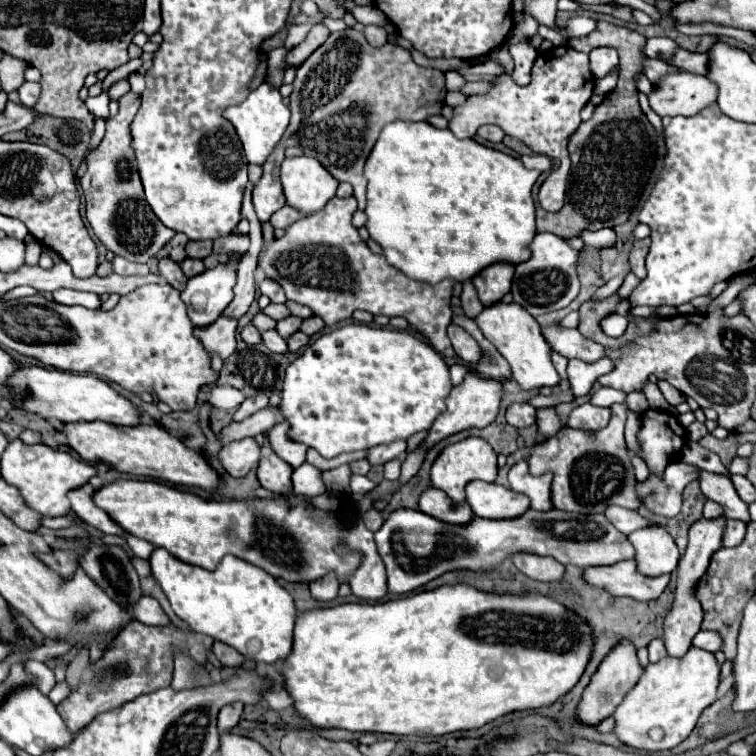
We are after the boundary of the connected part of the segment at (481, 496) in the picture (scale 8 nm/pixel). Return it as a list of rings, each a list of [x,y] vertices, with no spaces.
[[[470,481],[466,485],[466,503],[472,507],[474,515],[488,519],[520,517],[520,513],[530,507],[528,497],[486,481]]]

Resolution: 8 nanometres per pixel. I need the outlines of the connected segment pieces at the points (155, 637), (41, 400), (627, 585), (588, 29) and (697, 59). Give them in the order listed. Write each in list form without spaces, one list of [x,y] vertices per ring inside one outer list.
[[[132,621],[118,639],[108,647],[104,657],[96,665],[88,665],[84,677],[74,693],[70,693],[62,703],[58,703],[58,713],[62,715],[70,733],[84,729],[96,715],[116,709],[128,701],[134,701],[140,695],[152,693],[160,687],[168,687],[172,679],[172,653],[184,649],[192,653],[198,661],[206,661],[206,649],[212,647],[212,637],[188,633],[174,625],[150,627],[144,623]]]
[[[20,367],[16,375],[10,379],[10,385],[14,389],[30,389],[30,397],[24,401],[18,401],[16,407],[24,407],[30,413],[36,413],[38,417],[50,419],[56,417],[64,423],[72,421],[106,421],[114,425],[140,425],[142,411],[122,397],[118,391],[112,389],[112,385],[96,375],[78,375],[78,373],[66,373],[56,369],[44,369],[44,367]]]
[[[634,559],[620,561],[608,567],[588,567],[584,569],[584,581],[592,587],[604,589],[614,597],[632,597],[636,601],[652,601],[662,595],[670,575],[644,577],[636,571]]]
[[[572,17],[564,27],[570,37],[584,37],[596,29],[596,21],[590,17]]]
[[[678,49],[678,53],[670,63],[684,71],[706,75],[706,53],[690,53],[686,49]]]

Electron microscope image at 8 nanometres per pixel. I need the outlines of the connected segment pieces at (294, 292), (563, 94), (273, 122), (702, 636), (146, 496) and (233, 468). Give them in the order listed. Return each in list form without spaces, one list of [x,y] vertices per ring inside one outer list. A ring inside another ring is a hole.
[[[332,197],[320,213],[298,219],[286,229],[284,237],[262,247],[258,267],[266,277],[276,279],[282,285],[288,299],[310,307],[326,325],[352,317],[356,309],[366,309],[372,315],[400,315],[424,333],[438,353],[454,357],[446,327],[452,321],[450,299],[456,281],[444,279],[438,285],[428,285],[424,281],[414,281],[400,269],[388,265],[382,255],[374,255],[360,239],[356,227],[350,223],[354,211],[354,197]]]
[[[568,45],[552,47],[542,51],[532,67],[532,81],[526,87],[516,85],[510,77],[496,77],[494,87],[488,93],[472,95],[468,103],[454,109],[454,117],[450,121],[450,131],[460,137],[474,137],[478,127],[486,123],[500,125],[506,135],[512,135],[524,141],[534,153],[544,153],[552,159],[560,161],[560,167],[548,175],[548,179],[540,187],[540,205],[546,211],[558,211],[564,205],[566,195],[566,179],[570,173],[570,157],[568,157],[568,137],[580,125],[580,109],[590,101],[594,89],[594,77],[588,67],[588,55],[574,51]]]
[[[262,83],[258,89],[254,89],[244,99],[244,103],[228,107],[224,111],[224,117],[234,123],[236,131],[238,131],[238,137],[242,141],[242,147],[244,147],[248,163],[264,165],[264,161],[274,151],[276,143],[282,139],[282,135],[284,135],[284,131],[286,131],[286,127],[290,123],[290,109],[284,105],[282,95],[278,93],[276,87],[272,87],[268,83]]]
[[[700,631],[700,633],[696,633],[692,645],[716,653],[722,647],[722,635],[718,631]]]
[[[116,479],[114,483],[104,485],[102,489],[94,491],[92,499],[94,499],[94,503],[96,503],[100,509],[104,509],[104,511],[110,515],[110,519],[112,519],[114,523],[118,523],[126,533],[130,533],[130,535],[134,535],[134,537],[138,537],[138,539],[144,539],[144,541],[152,543],[154,547],[162,547],[162,549],[166,549],[168,553],[172,553],[174,557],[178,557],[178,559],[184,561],[184,563],[192,563],[192,565],[204,567],[204,569],[208,569],[208,571],[214,571],[226,553],[232,553],[232,555],[236,555],[236,557],[240,557],[240,559],[244,559],[244,561],[248,561],[248,563],[252,563],[252,565],[256,565],[256,567],[262,567],[262,569],[268,571],[270,575],[274,575],[274,577],[282,577],[282,579],[292,581],[292,583],[300,583],[300,581],[302,581],[302,583],[310,583],[310,581],[316,581],[316,579],[324,577],[324,575],[330,573],[330,571],[336,571],[338,579],[340,579],[340,581],[346,581],[346,577],[352,573],[352,569],[356,569],[356,565],[360,565],[360,557],[356,557],[356,555],[340,557],[340,555],[334,551],[334,547],[340,543],[340,533],[336,533],[336,529],[332,529],[332,525],[328,527],[328,525],[318,525],[318,523],[316,523],[318,517],[324,517],[324,521],[332,521],[332,517],[338,517],[338,515],[324,513],[324,511],[320,511],[320,509],[316,509],[312,515],[308,515],[308,513],[306,513],[308,503],[298,505],[298,507],[290,507],[284,499],[270,499],[270,501],[266,501],[266,499],[244,499],[244,501],[204,501],[204,499],[200,499],[200,497],[194,495],[194,493],[180,491],[180,489],[168,487],[168,485],[164,485],[164,483],[156,483],[156,481],[130,481],[130,479]]]
[[[254,437],[240,439],[240,441],[230,441],[228,445],[222,447],[218,453],[224,469],[232,477],[244,477],[254,465],[260,461],[260,445],[256,443]]]

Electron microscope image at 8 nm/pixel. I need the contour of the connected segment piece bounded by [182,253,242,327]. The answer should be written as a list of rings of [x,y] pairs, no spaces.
[[[230,253],[228,263],[206,269],[200,275],[188,279],[182,291],[188,317],[196,327],[210,325],[220,317],[224,307],[232,301],[232,289],[236,285],[236,265],[242,259],[240,253]]]

